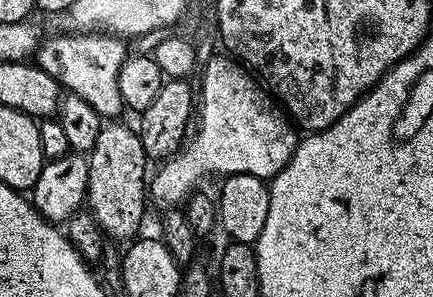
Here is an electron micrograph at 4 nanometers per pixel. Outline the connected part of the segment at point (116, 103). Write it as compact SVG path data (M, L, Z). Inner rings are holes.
M73 32L74 34L62 34L59 38L50 38L41 43L36 50L36 62L44 72L48 72L53 78L57 78L63 87L66 86L71 95L82 97L96 113L103 119L114 120L119 117L118 113L123 113L122 97L118 87L118 77L120 68L126 62L128 51L121 37L111 36L106 32Z

